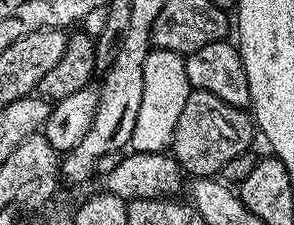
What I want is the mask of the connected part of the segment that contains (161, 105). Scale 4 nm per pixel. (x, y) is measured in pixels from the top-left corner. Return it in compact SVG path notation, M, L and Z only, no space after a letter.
M150 51L145 57L145 93L141 96L141 109L133 125L130 150L153 154L166 152L173 141L173 129L177 129L177 117L181 117L181 109L185 109L185 101L189 101L192 90L184 56L175 51Z

